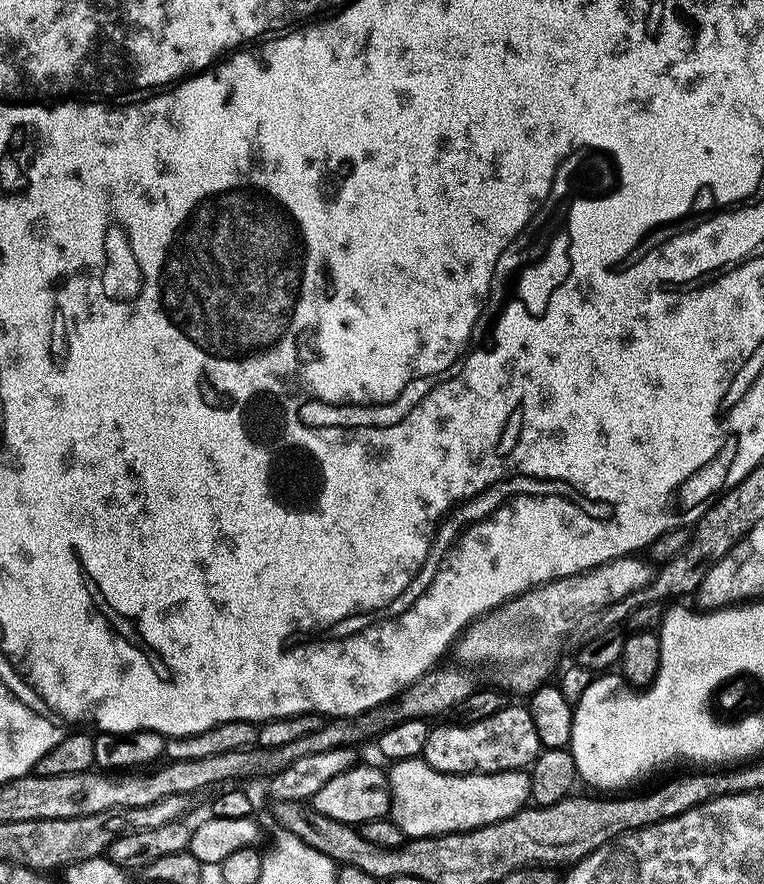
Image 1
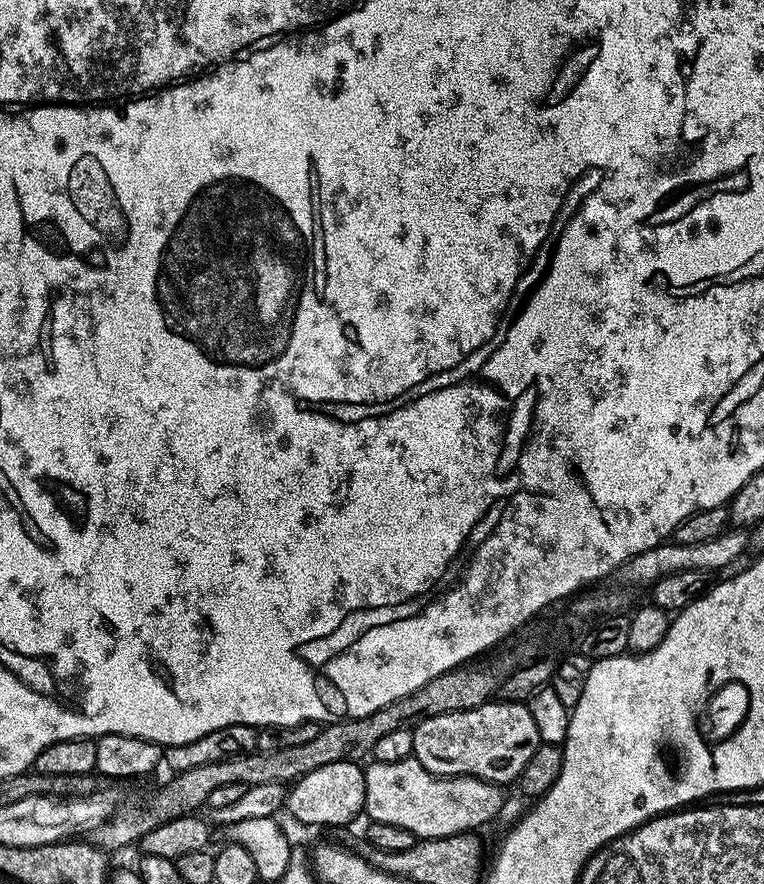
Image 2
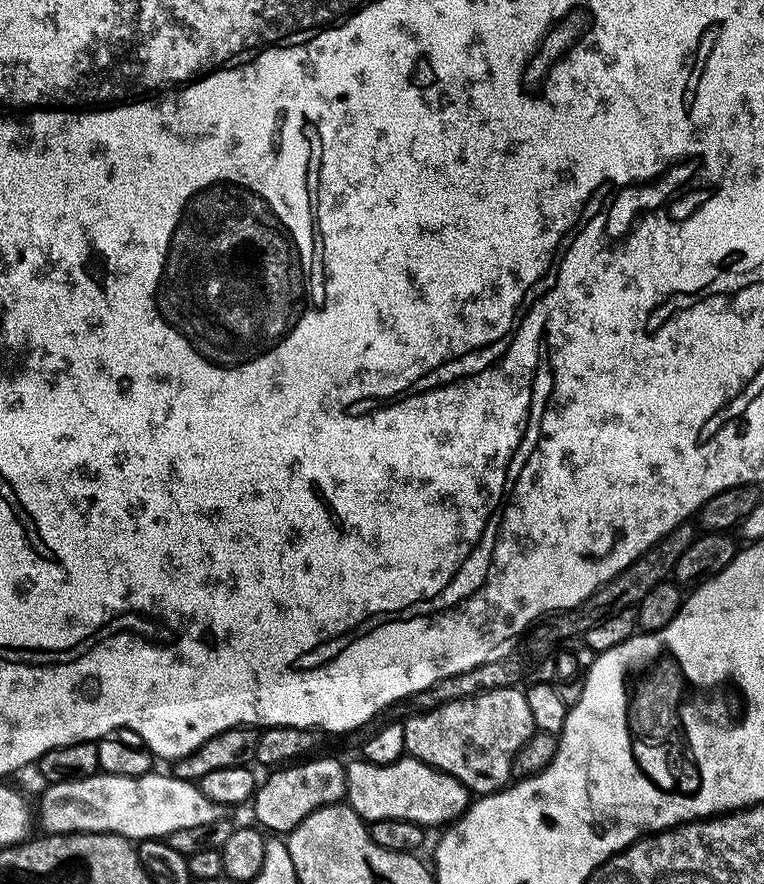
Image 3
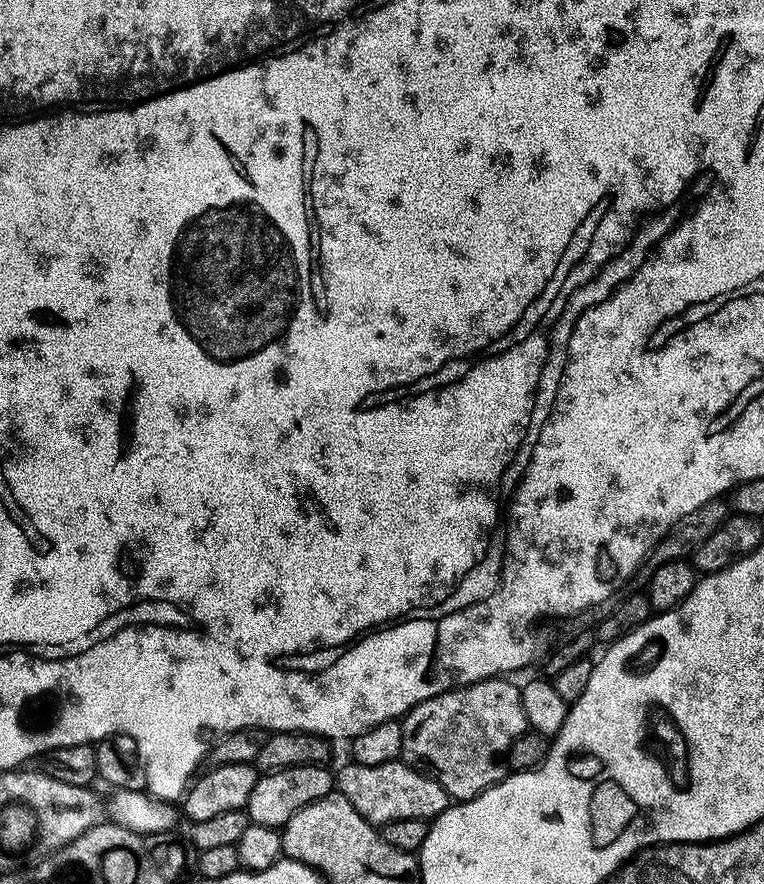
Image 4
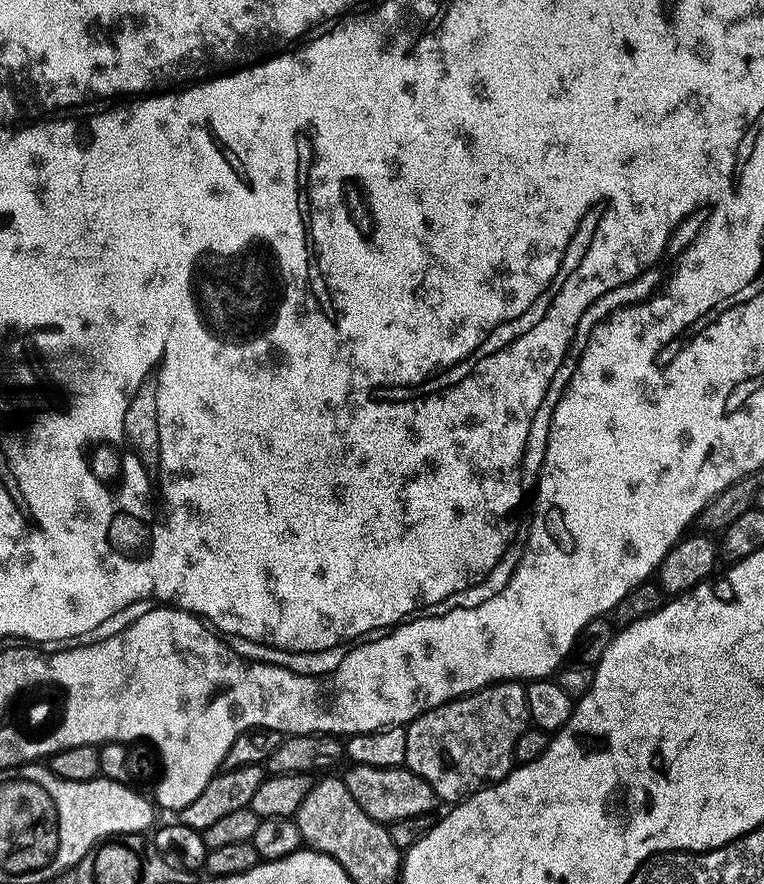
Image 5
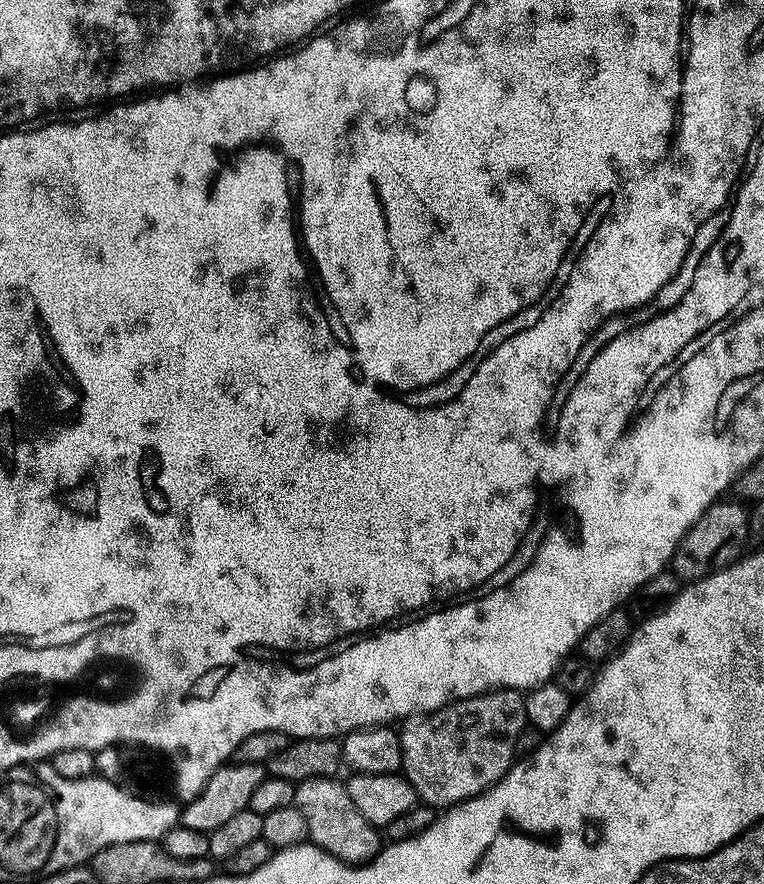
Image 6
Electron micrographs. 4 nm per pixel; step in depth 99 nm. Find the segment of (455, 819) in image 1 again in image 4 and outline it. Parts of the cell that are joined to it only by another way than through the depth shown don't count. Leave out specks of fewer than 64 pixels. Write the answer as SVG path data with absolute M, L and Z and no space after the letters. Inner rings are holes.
M355 762L348 764L337 775L339 793L350 799L351 805L373 826L405 821L406 818L430 822L451 807L451 797L436 780L403 762L380 767L364 767Z

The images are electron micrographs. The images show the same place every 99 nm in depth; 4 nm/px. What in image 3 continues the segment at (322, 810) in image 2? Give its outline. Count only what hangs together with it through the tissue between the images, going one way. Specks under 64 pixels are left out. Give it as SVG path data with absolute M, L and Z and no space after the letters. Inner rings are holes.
M308 758L275 771L265 785L257 789L252 807L258 823L265 831L283 835L294 831L310 814L326 806L345 803L347 792L347 767L345 761L316 760Z

